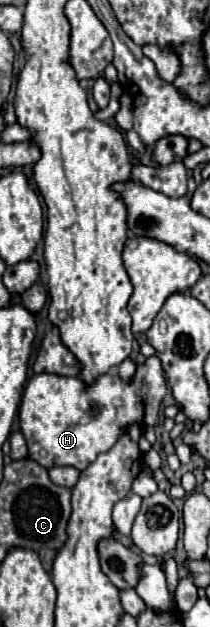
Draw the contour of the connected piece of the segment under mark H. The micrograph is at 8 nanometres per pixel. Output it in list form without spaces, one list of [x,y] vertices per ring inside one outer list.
[[[150,356],[146,364],[136,368],[132,382],[124,382],[116,374],[106,374],[100,376],[94,386],[86,386],[80,378],[34,374],[26,384],[18,412],[30,458],[44,468],[86,468],[100,452],[110,450],[120,430],[126,430],[132,422],[154,426],[166,390],[162,364],[156,356]]]

